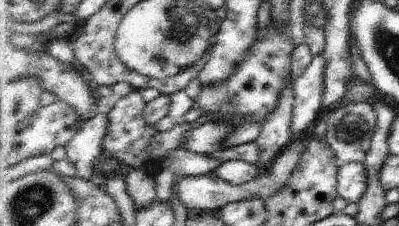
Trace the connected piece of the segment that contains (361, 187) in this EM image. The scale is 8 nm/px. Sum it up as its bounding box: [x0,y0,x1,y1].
[339,162,370,203]

